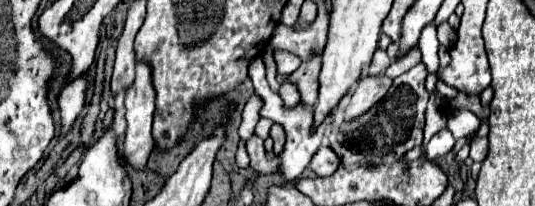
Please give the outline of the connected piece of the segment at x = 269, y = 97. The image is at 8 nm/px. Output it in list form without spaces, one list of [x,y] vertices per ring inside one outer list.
[[[254,57],[254,59],[250,61],[250,65],[248,65],[248,77],[250,77],[252,83],[254,83],[254,93],[256,93],[256,95],[262,99],[262,103],[264,103],[262,109],[260,109],[260,117],[278,121],[278,123],[284,127],[284,131],[286,131],[286,145],[284,145],[284,151],[280,153],[280,161],[282,161],[280,173],[284,175],[284,179],[294,181],[294,179],[298,179],[298,177],[302,175],[302,171],[308,167],[312,155],[314,155],[316,149],[320,147],[320,143],[322,143],[322,139],[324,139],[324,131],[326,131],[326,129],[330,127],[330,123],[334,121],[336,109],[332,111],[330,117],[324,119],[322,125],[318,125],[318,127],[314,129],[314,107],[306,107],[306,105],[302,105],[302,103],[298,103],[298,105],[292,107],[292,109],[284,107],[280,95],[278,95],[276,91],[272,91],[270,85],[268,85],[268,81],[266,81],[266,67],[264,67],[262,57]]]

